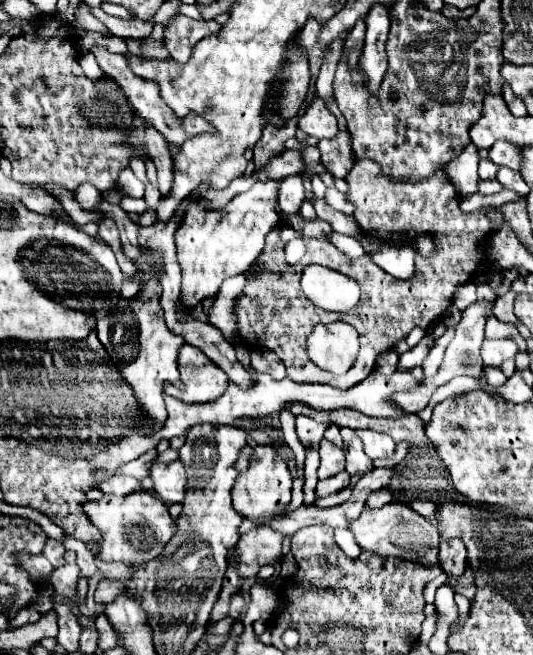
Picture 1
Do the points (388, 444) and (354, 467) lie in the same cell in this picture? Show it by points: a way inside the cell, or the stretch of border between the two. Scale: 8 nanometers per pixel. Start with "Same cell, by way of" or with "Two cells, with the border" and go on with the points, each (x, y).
Two cells, with the border (356, 430), (356, 435), (360, 438), (361, 446), (363, 446), (364, 453), (373, 461)

